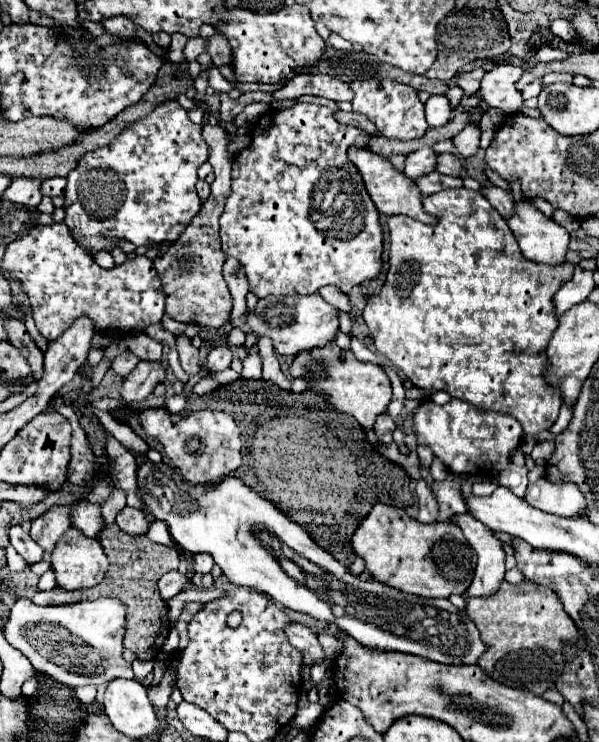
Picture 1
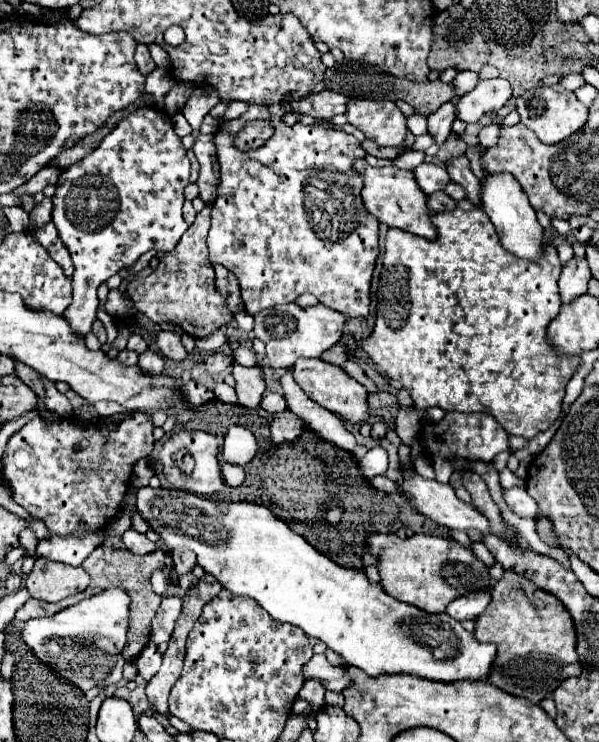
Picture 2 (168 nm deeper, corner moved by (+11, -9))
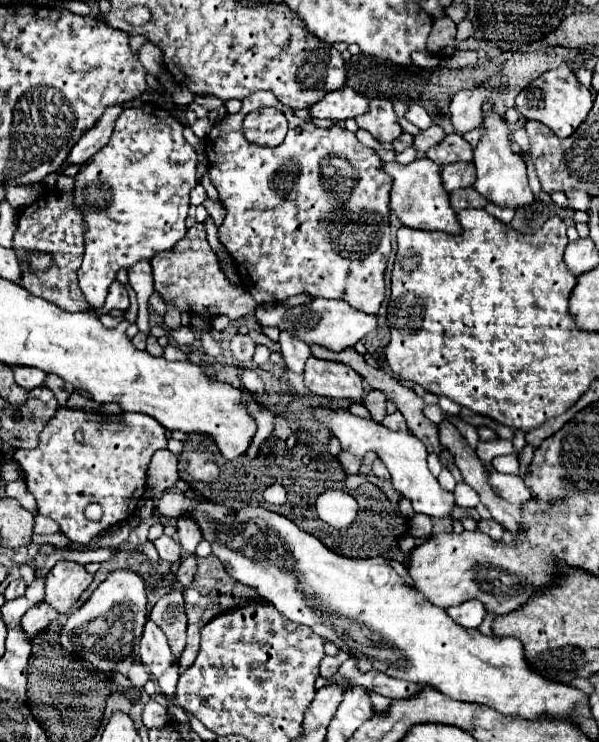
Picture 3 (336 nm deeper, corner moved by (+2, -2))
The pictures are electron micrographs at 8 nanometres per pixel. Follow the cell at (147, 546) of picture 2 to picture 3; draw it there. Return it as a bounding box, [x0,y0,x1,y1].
[153,536,181,564]

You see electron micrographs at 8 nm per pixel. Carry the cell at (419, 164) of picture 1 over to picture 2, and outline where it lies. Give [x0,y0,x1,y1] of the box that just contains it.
[414,163,450,195]

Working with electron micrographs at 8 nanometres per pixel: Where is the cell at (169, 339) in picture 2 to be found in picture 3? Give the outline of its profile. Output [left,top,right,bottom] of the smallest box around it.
[163,306,181,330]

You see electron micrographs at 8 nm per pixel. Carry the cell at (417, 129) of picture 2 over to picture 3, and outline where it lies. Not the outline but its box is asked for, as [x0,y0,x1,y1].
[405,104,433,130]

